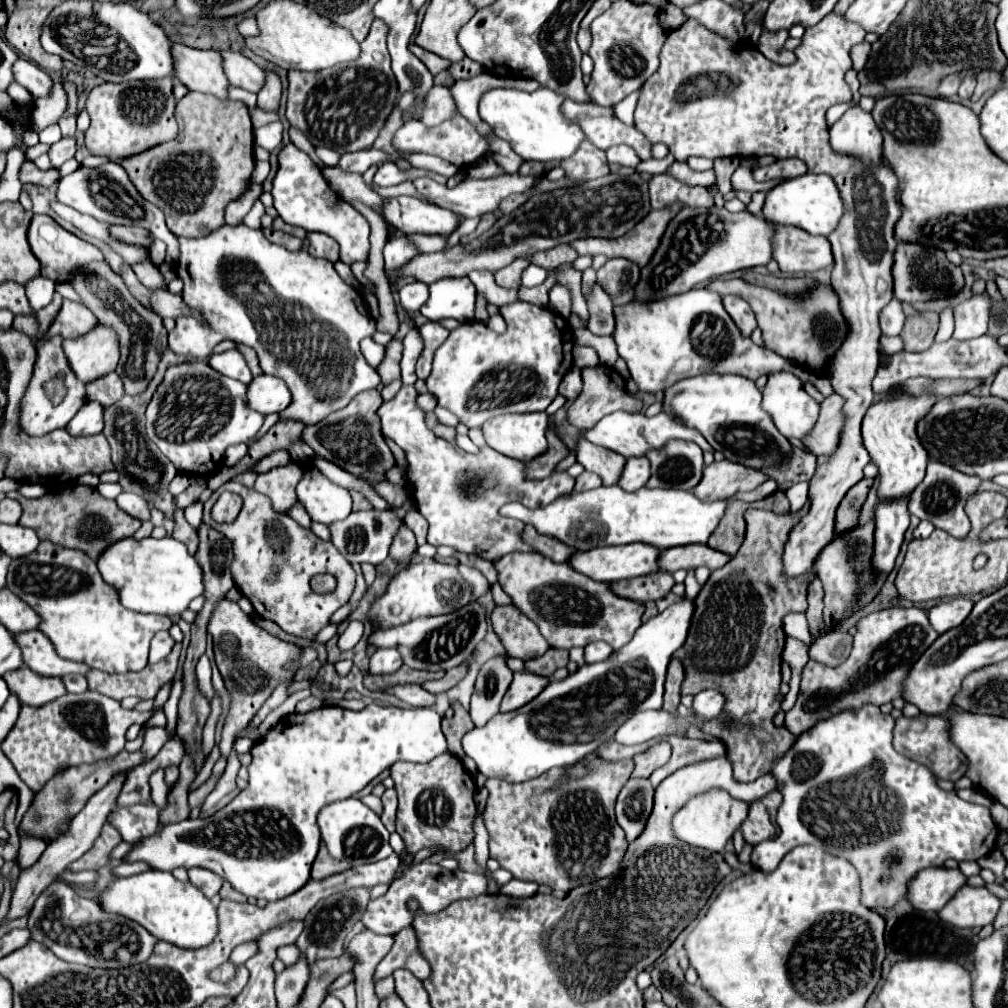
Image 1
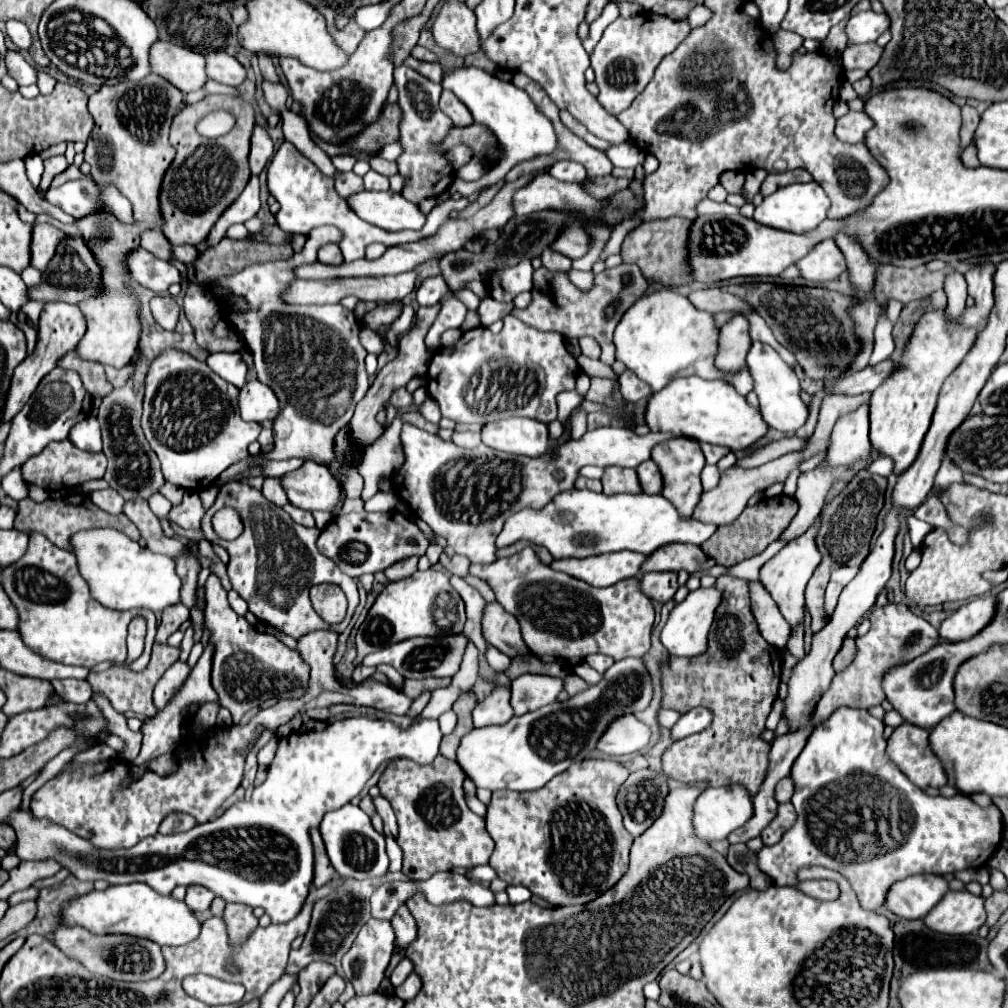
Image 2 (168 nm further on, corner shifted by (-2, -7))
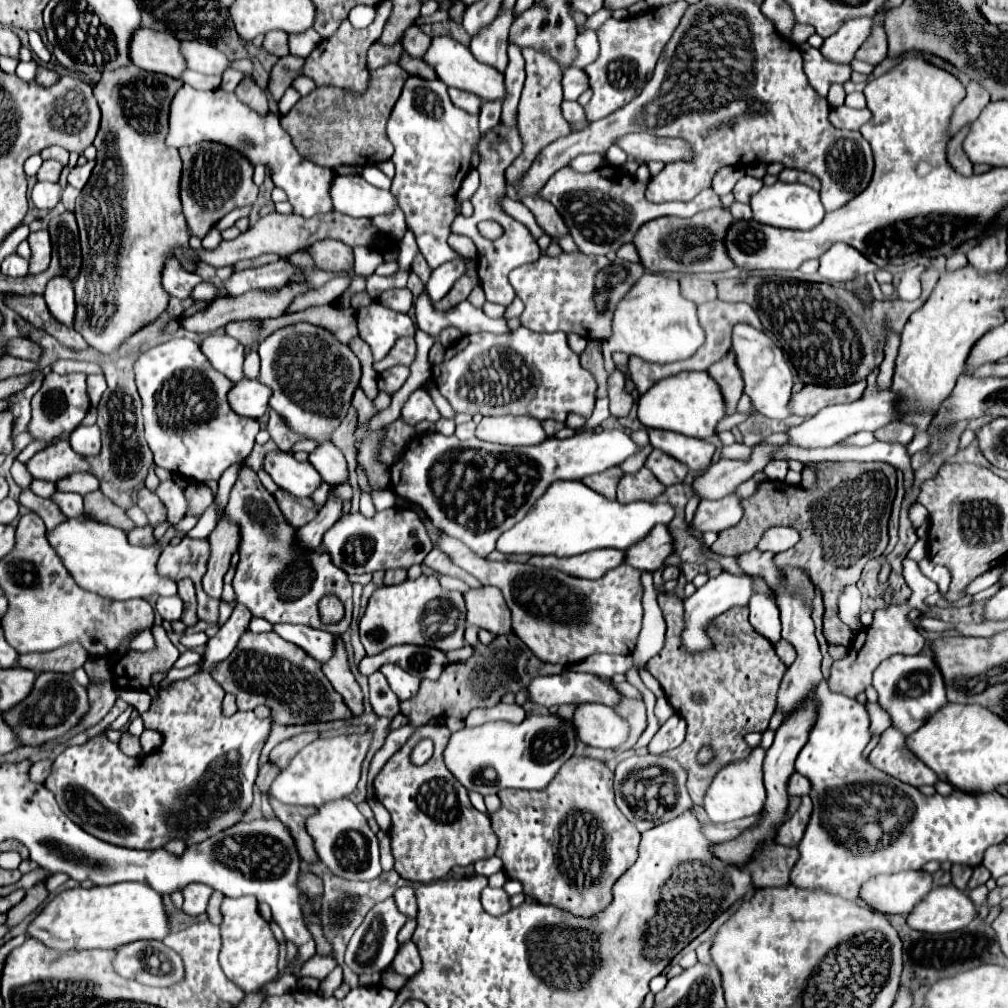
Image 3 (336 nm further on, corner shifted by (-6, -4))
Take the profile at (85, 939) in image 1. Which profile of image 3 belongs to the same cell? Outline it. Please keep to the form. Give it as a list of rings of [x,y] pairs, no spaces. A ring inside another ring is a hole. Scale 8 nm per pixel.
[[[138,940],[118,948],[114,970],[146,986],[172,986],[184,980],[180,954],[160,940]]]

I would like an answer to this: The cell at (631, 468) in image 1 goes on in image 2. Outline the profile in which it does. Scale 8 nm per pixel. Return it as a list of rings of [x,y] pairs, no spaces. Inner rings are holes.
[[[652,459],[644,461],[636,469],[636,473],[638,473],[638,481],[640,481],[640,487],[642,487],[644,493],[654,495],[654,493],[662,491],[662,477],[660,477],[660,471],[658,471],[658,467]]]

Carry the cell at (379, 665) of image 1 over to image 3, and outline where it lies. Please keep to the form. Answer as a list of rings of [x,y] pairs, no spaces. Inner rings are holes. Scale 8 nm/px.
[[[384,664],[384,666],[380,668],[380,672],[386,676],[390,688],[394,690],[394,694],[396,694],[400,700],[408,700],[408,698],[412,698],[412,696],[418,692],[420,678],[410,676],[408,672],[400,670],[396,664]]]

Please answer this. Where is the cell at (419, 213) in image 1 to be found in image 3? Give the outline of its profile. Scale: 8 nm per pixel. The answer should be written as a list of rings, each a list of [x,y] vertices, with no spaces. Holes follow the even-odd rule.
[[[340,176],[332,180],[330,188],[332,208],[352,218],[374,218],[392,212],[398,202],[388,190],[368,184],[362,176]]]

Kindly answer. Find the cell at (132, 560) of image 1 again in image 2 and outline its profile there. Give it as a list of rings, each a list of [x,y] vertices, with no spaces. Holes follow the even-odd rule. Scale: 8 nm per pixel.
[[[92,529],[80,531],[72,537],[74,553],[82,577],[90,585],[90,593],[108,609],[148,609],[162,613],[164,607],[180,603],[182,581],[176,573],[176,563],[168,555],[152,553],[148,547],[140,547],[116,529]]]

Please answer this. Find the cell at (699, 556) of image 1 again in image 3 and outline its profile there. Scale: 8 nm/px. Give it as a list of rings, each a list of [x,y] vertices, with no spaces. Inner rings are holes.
[[[656,524],[640,544],[632,544],[632,548],[626,550],[624,564],[636,568],[636,570],[648,570],[654,572],[664,564],[664,558],[672,554],[672,538],[668,534],[668,528],[664,524]]]

